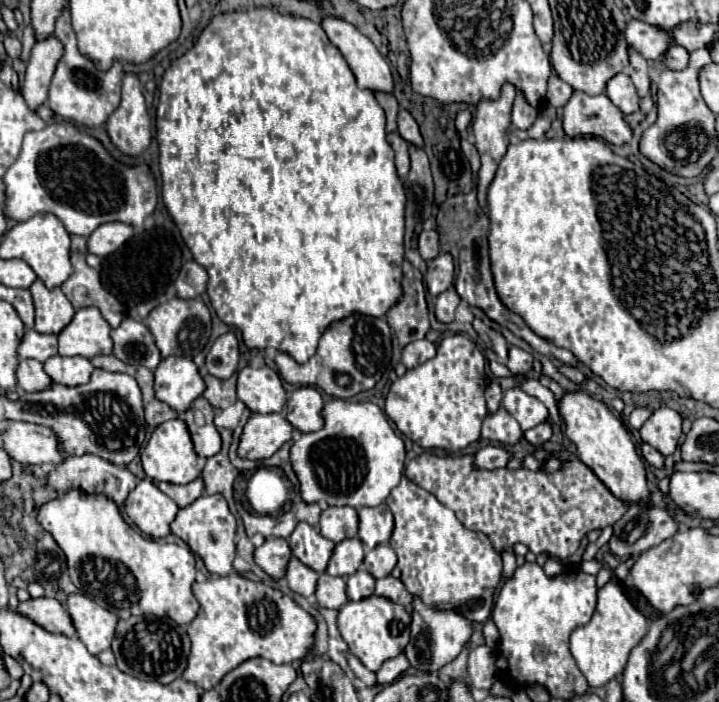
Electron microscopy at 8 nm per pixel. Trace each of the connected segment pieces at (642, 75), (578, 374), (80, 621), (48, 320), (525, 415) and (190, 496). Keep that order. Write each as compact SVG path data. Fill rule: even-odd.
M630 51L630 65L626 67L626 71L630 75L630 79L634 81L638 95L646 97L650 93L650 77L648 77L648 61L638 53L638 51Z
M562 364L559 371L573 383L580 384L585 380L585 375L577 367Z
M76 593L66 601L66 611L72 619L78 639L88 647L92 655L98 655L110 649L110 641L114 637L118 617L108 609L102 609L86 595Z
M40 279L32 283L30 293L36 305L36 331L44 335L58 335L76 313L68 297L58 287L46 289Z
M512 387L504 393L502 407L520 423L522 431L548 421L548 413L546 413L544 403L528 393L524 393L520 387Z
M202 477L186 483L186 485L174 485L174 483L158 483L158 489L172 497L178 507L186 507L192 501L196 501L204 493L204 481Z

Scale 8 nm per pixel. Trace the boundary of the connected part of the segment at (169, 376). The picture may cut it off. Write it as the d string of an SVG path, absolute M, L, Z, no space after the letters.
M188 357L162 359L162 365L158 365L154 375L156 397L160 401L166 401L178 413L184 413L206 389L198 367Z

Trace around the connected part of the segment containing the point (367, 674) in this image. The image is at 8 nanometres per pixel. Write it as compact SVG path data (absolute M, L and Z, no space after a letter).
M348 653L346 655L346 661L348 661L348 667L354 671L354 675L364 683L364 685L374 685L374 681L376 681L376 673L372 673L372 671L368 671L352 653Z

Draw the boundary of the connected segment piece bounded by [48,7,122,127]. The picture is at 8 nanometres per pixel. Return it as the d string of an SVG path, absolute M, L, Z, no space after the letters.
M64 7L62 13L56 19L56 39L64 45L64 55L58 61L56 73L50 83L48 91L48 105L50 109L68 121L82 123L86 127L100 127L106 123L108 115L118 107L120 101L120 83L122 83L122 63L114 61L114 65L108 71L98 71L94 63L84 57L76 47L76 37L70 25L70 11Z

